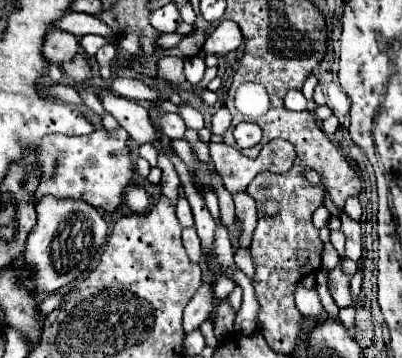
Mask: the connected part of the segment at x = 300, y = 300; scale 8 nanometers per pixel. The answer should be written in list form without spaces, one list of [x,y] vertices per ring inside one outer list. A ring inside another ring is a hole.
[[[302,283],[296,285],[296,307],[300,309],[300,313],[304,317],[314,317],[314,319],[320,319],[324,317],[324,307],[320,303],[320,297],[316,293],[316,289],[306,289]]]

